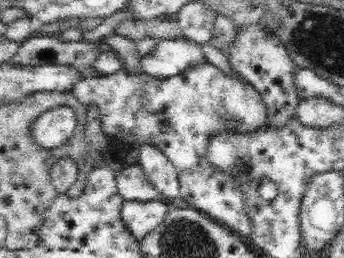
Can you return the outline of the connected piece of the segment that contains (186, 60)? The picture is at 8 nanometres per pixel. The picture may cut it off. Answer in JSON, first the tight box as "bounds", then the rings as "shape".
{"bounds":[140,37,210,79],"shape":[[[182,37],[160,40],[147,56],[141,57],[140,64],[148,75],[166,79],[210,63],[202,46]]]}

